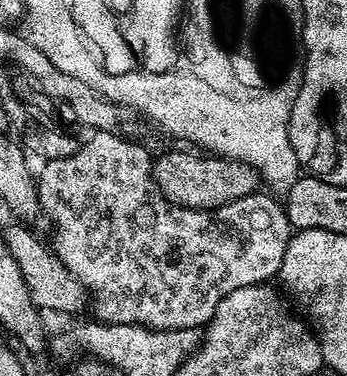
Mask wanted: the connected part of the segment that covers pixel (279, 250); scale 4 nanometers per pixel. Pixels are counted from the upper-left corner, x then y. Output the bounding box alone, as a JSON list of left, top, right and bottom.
[38,131,294,331]

